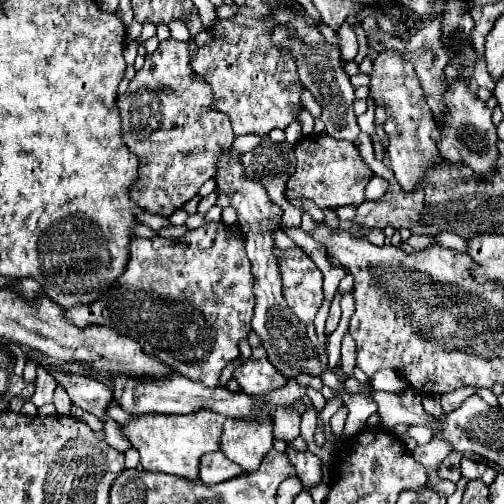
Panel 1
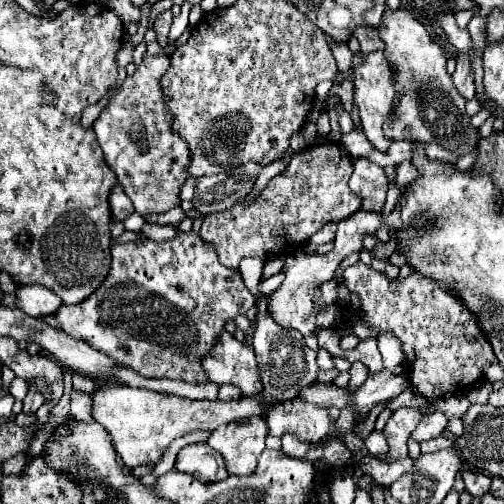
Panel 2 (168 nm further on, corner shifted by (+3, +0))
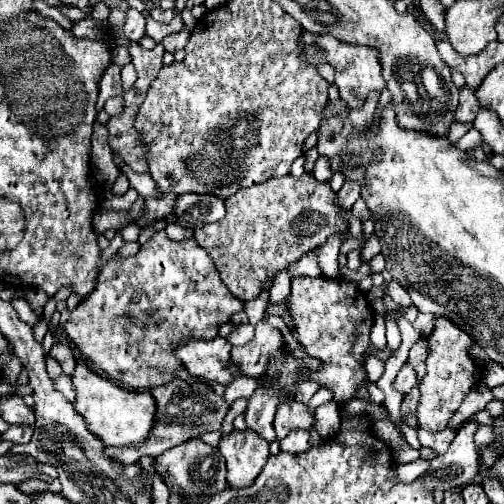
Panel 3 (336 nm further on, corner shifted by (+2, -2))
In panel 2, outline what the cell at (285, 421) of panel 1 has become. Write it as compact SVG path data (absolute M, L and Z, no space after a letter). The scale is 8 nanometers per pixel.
M301 397L273 405L273 409L267 413L267 427L269 435L283 437L285 433L293 433L301 441L309 443L317 443L327 435L339 433L329 409L309 405L307 401L301 401Z

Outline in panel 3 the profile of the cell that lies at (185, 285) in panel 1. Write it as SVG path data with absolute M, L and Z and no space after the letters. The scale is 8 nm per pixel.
M158 231L140 247L136 255L112 255L98 275L96 289L70 313L64 331L66 337L94 363L94 367L104 371L108 377L132 389L152 389L174 379L176 369L182 367L176 359L178 345L184 345L190 339L214 339L220 325L242 309L244 301L226 289L214 261L194 237L172 241L164 231Z

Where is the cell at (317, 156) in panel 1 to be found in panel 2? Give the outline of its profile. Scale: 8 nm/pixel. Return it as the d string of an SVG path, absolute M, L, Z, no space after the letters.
M329 141L315 143L307 153L293 153L289 165L265 185L259 197L251 201L241 199L225 213L207 215L199 235L217 249L221 265L233 271L239 271L243 257L285 257L291 247L305 243L325 223L343 221L361 207L361 199L347 185L351 173L353 167L343 145Z

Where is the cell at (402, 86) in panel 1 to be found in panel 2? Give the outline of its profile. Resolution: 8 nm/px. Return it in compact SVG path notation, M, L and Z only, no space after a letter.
M373 51L363 55L361 65L357 65L353 69L353 87L355 87L355 97L353 97L353 105L359 109L359 117L361 117L361 125L363 131L367 135L367 139L371 141L371 145L375 145L379 151L387 151L391 141L383 135L381 125L385 121L385 117L391 113L393 109L393 99L395 99L395 85L393 85L393 71L389 67L389 61L385 59L383 51Z

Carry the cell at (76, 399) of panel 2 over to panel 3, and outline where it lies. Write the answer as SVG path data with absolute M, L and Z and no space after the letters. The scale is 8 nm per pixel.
M62 373L56 381L54 381L54 385L56 385L56 389L70 401L70 403L74 403L76 401L76 391L74 391L74 385L72 385L72 379L70 379L70 375L66 375L66 373Z

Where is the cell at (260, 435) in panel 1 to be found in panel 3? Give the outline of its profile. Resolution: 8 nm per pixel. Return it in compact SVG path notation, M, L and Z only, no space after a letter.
M234 429L232 433L224 435L218 443L218 451L226 459L226 479L230 487L248 487L258 477L270 455L268 441L252 429Z

